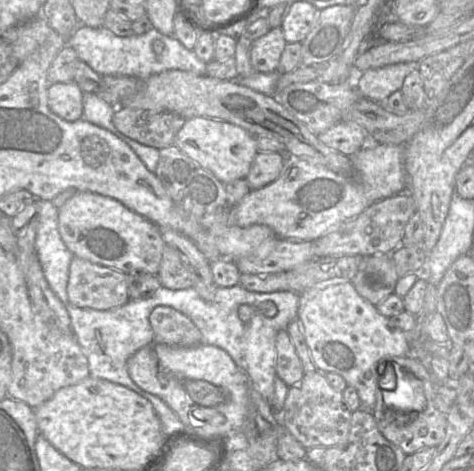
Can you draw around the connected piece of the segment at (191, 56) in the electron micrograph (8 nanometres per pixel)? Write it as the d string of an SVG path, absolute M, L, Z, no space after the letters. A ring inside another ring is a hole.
M79 25L75 32L67 38L67 45L73 48L78 59L88 65L101 77L105 76L130 76L143 82L152 75L162 73L170 69L193 72L198 75L206 75L206 64L195 54L187 49L174 36L167 36L152 28L148 32L127 37L119 37L106 28L91 28ZM160 40L164 44L160 55L154 53L152 43Z

